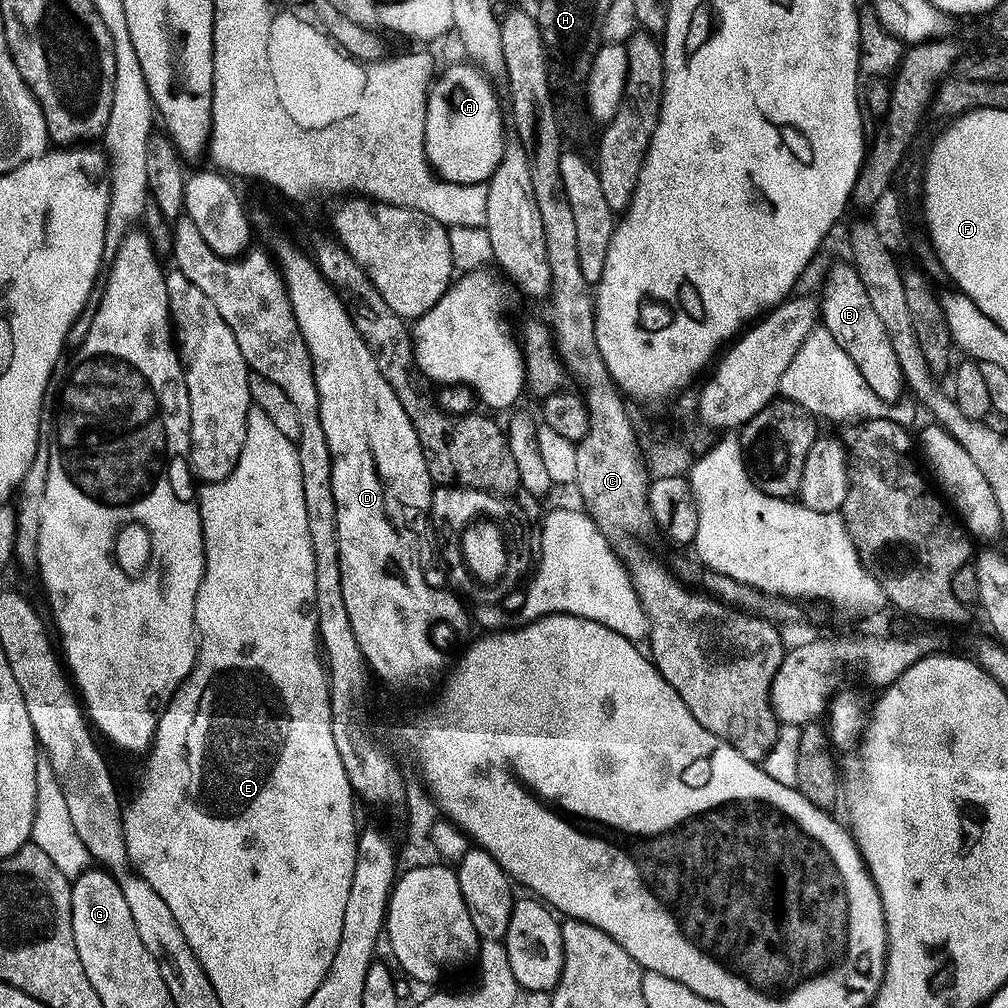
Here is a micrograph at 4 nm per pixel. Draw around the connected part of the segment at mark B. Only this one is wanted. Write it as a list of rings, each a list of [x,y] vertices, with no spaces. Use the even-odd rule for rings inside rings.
[[[851,263],[836,264],[829,270],[828,281],[824,284],[824,302],[819,303],[818,312],[822,317],[822,327],[830,330],[830,334],[834,334],[834,342],[850,354],[850,362],[858,366],[862,378],[866,378],[866,386],[870,386],[880,400],[893,402],[900,395],[905,395],[902,366],[898,366],[898,357],[890,347],[890,337],[866,295],[866,286],[862,286]]]

